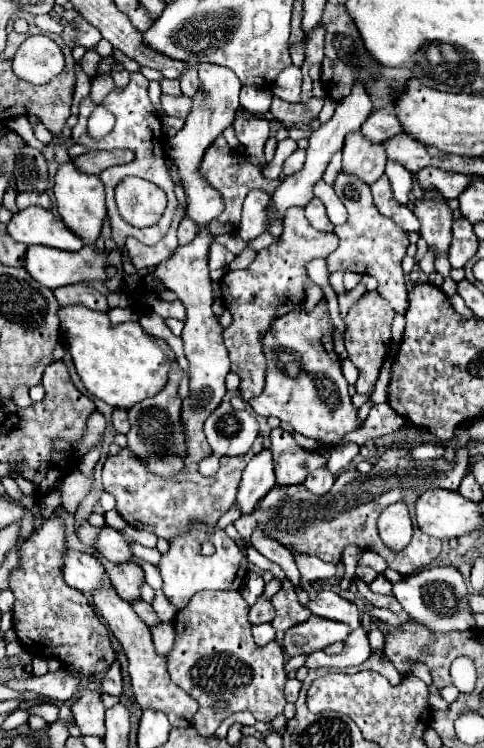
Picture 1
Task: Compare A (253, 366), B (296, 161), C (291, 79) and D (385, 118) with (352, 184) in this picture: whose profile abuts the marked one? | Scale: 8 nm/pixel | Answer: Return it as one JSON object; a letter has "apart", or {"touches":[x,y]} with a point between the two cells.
{"A":{"touches":[337,244]},"B":"apart","C":"apart","D":"apart"}

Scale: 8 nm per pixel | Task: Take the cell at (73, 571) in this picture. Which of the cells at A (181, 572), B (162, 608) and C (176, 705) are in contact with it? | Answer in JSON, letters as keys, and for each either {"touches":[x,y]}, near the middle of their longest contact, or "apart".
{"A":"apart","B":"apart","C":{"touches":[103,584]}}

